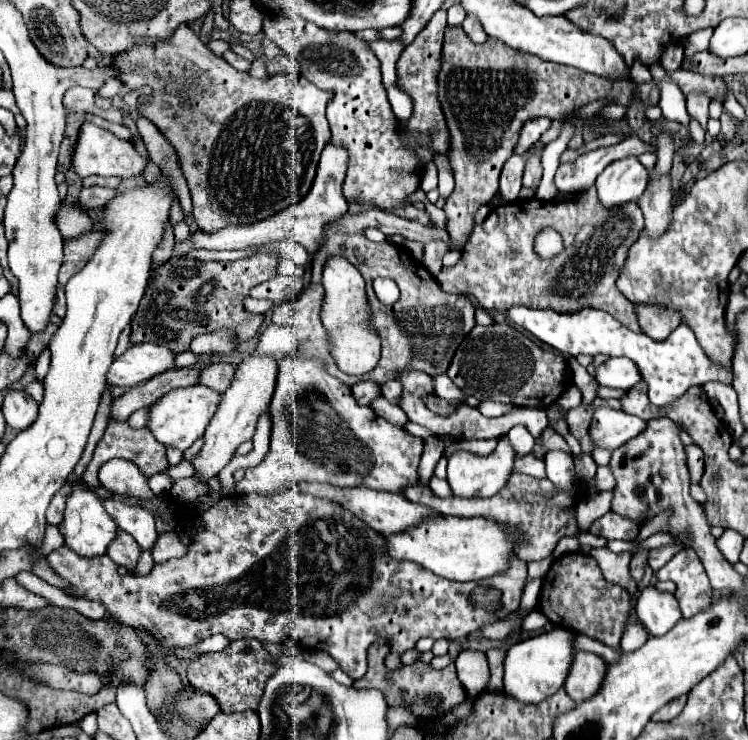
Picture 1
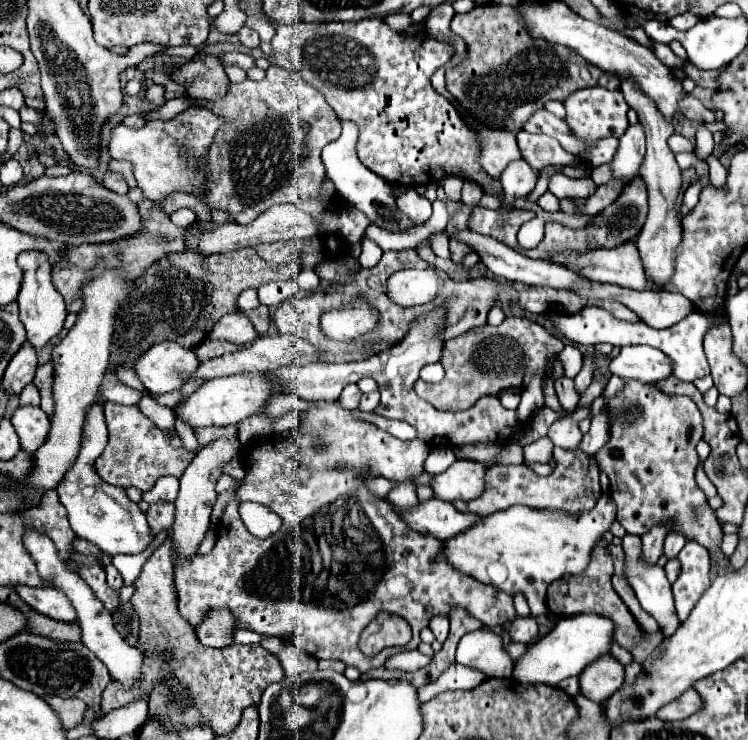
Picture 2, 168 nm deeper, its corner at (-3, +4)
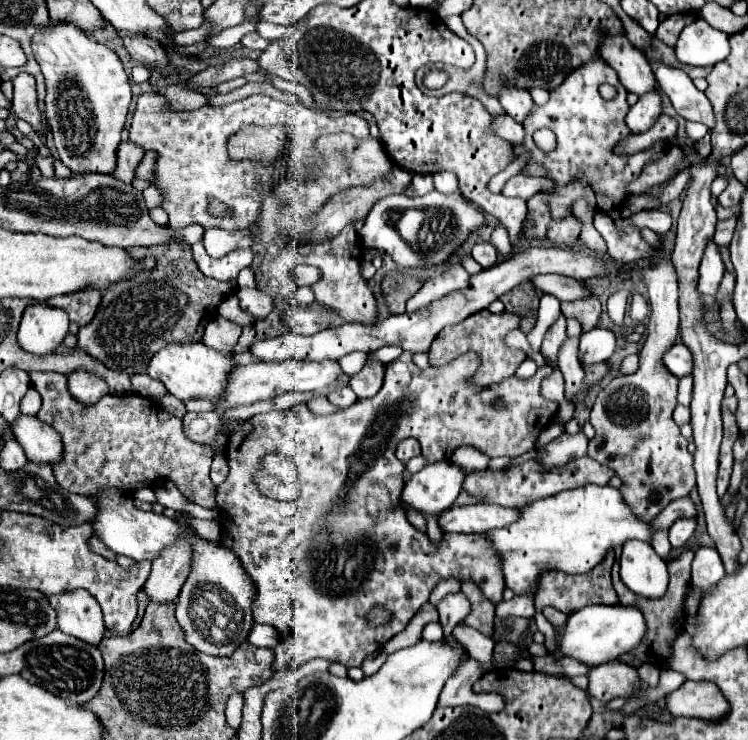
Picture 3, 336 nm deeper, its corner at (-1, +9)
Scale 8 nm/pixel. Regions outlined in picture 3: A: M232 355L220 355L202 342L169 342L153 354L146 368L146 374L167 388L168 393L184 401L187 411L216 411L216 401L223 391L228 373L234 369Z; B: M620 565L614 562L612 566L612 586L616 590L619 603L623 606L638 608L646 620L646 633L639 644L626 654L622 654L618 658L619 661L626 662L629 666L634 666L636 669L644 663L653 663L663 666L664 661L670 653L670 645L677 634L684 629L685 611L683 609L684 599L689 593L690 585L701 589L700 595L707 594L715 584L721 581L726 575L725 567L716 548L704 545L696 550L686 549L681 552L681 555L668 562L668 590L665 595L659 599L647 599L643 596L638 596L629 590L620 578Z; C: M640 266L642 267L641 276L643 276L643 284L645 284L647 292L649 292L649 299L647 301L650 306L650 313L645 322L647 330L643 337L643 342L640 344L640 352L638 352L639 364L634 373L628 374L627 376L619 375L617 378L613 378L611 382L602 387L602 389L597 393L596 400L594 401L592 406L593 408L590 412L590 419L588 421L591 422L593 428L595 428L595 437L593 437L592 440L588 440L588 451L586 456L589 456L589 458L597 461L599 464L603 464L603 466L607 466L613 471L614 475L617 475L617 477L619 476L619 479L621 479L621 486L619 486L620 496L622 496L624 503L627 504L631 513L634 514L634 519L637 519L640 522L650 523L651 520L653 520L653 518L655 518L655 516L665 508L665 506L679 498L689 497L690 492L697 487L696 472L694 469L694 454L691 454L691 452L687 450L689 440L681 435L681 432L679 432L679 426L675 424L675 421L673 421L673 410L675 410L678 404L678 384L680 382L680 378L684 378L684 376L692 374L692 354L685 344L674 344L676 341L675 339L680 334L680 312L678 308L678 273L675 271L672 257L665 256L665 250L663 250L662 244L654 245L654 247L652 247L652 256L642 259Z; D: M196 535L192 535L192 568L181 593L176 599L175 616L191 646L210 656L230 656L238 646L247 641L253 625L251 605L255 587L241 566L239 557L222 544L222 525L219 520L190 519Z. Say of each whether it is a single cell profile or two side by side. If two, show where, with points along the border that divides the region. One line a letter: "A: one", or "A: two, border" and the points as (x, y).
A: two, border (183, 400), (191, 397), (201, 397), (208, 398), (214, 403)
B: two, border (694, 550), (689, 580), (691, 583)
C: two, border (674, 345), (662, 354), (661, 360), (663, 366), (679, 378)
D: two, border (196, 535), (208, 541), (221, 541)

